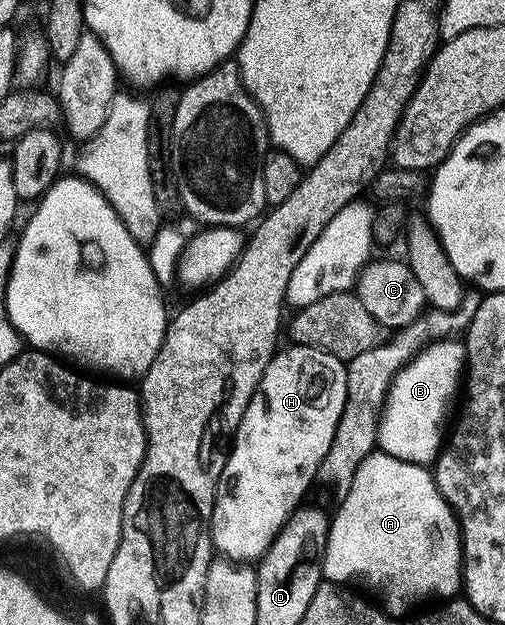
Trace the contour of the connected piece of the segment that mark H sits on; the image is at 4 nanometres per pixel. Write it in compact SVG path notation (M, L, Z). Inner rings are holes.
M301 345L288 347L285 353L284 350L277 352L276 357L270 363L270 367L266 367L266 375L262 379L250 407L246 407L246 415L242 419L236 440L232 442L232 451L228 455L226 471L216 488L216 506L212 520L212 544L218 547L219 552L220 549L224 552L221 554L227 560L235 563L259 563L263 561L264 556L270 551L270 547L278 539L280 532L286 527L288 520L296 514L297 509L305 504L304 496L311 491L312 484L314 486L317 484L322 463L326 459L326 455L330 455L330 447L334 447L334 437L338 435L338 425L342 423L342 415L346 411L347 403L348 366L345 362L339 361L337 357L329 353Z

